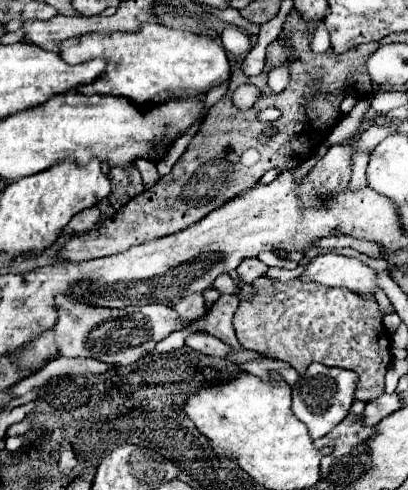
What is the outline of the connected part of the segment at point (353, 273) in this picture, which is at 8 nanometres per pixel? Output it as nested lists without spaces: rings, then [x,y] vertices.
[[[318,255],[308,263],[302,279],[310,279],[328,287],[344,287],[360,297],[376,297],[380,291],[376,283],[376,271],[360,259],[344,257],[344,255]]]

